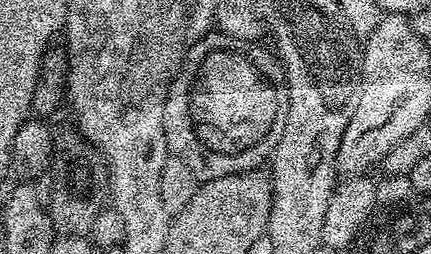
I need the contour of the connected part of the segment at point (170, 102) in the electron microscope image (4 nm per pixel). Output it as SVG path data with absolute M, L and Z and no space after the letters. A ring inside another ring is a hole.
M199 41L188 51L186 60L182 63L177 75L174 76L174 82L170 84L170 90L166 96L164 103L164 135L166 136L166 148L173 156L180 158L184 163L188 163L188 167L192 167L192 171L198 177L199 182L211 181L212 179L220 179L224 175L232 175L233 173L248 173L259 168L258 165L262 160L269 158L273 154L274 149L278 145L278 140L284 135L284 127L286 125L276 125L276 129L270 133L270 137L258 145L256 149L252 149L250 153L244 153L240 157L214 157L208 155L208 147L210 143L206 143L206 139L200 139L200 131L196 127L196 117L186 115L186 89L188 83L196 71L196 61L200 61L204 57L206 47Z

